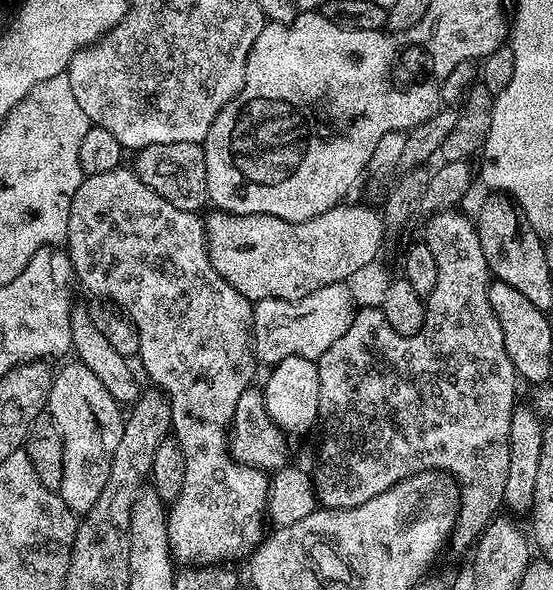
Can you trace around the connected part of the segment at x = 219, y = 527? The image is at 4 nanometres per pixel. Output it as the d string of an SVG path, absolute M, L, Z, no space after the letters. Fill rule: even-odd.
M120 168L113 172L101 172L100 174L89 174L84 177L83 183L77 188L77 192L73 196L73 204L69 208L69 228L67 229L67 241L65 243L65 249L71 256L71 267L75 269L75 277L78 285L83 285L85 289L91 293L91 296L95 298L107 298L111 302L116 302L118 306L123 308L129 317L131 317L131 323L137 328L137 336L139 337L139 352L137 355L138 361L143 361L143 370L152 378L154 385L158 387L160 391L167 397L167 403L171 405L171 429L170 433L173 435L176 442L178 442L181 452L185 452L185 484L181 488L181 496L177 496L175 503L172 503L167 515L167 531L169 532L169 544L171 545L171 557L176 563L179 564L215 564L226 560L227 558L239 558L242 556L250 555L251 551L263 541L265 537L265 529L263 530L264 519L258 518L258 514L264 513L267 505L267 483L269 481L268 475L259 469L255 469L249 466L242 466L238 462L229 456L227 449L228 442L228 429L232 425L232 418L234 416L234 409L237 408L237 402L241 399L241 394L248 392L249 384L251 382L251 362L253 363L253 351L251 348L251 311L253 304L245 296L241 296L241 292L237 292L237 288L233 288L224 280L223 277L217 272L217 268L213 268L213 264L209 260L207 255L207 228L204 219L200 217L196 211L193 210L178 210L173 208L173 204L169 204L169 200L161 200L161 196L157 196L157 192L153 192L153 188L149 188L145 184L141 184L141 180L135 175L134 169Z

